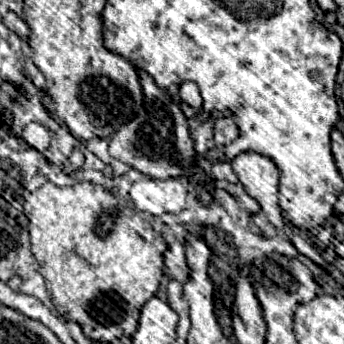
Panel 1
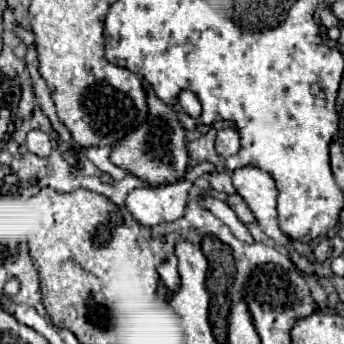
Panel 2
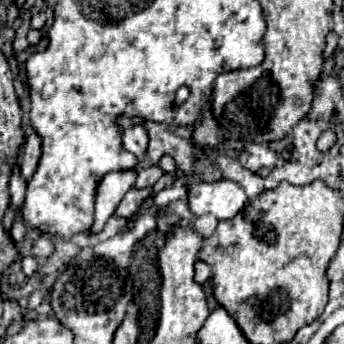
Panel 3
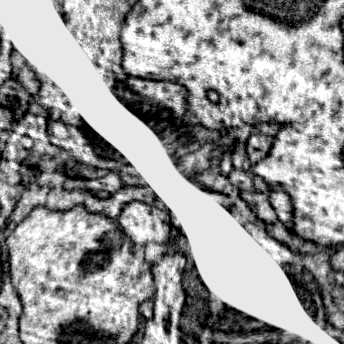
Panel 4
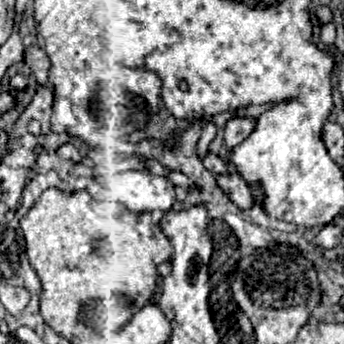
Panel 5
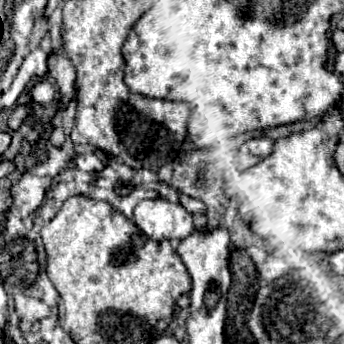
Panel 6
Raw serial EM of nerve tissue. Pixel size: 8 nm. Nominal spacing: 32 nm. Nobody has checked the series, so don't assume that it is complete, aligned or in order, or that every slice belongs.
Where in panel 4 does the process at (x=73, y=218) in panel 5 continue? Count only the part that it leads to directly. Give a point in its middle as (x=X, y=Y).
(x=86, y=296)

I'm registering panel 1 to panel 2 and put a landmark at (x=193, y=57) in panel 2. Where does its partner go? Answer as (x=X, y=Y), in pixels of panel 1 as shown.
(x=190, y=46)

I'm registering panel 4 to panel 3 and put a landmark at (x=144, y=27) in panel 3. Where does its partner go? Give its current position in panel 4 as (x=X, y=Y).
(x=252, y=32)

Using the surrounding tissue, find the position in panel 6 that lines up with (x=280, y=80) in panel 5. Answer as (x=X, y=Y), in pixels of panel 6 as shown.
(x=296, y=103)

